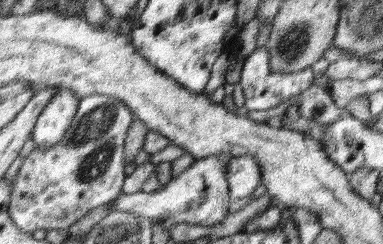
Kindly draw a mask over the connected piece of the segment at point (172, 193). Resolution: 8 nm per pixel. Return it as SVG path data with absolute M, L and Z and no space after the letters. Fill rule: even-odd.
M216 154L205 158L195 158L194 162L179 176L171 179L155 192L139 191L122 194L111 207L113 210L135 213L137 216L157 220L172 221L175 224L191 223L215 226L228 214L229 183L226 179L228 162L233 156Z

